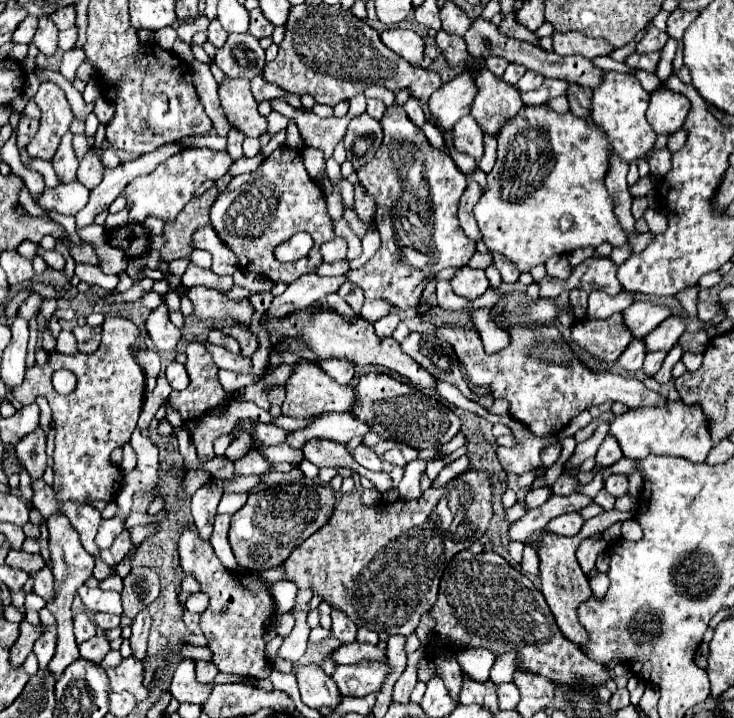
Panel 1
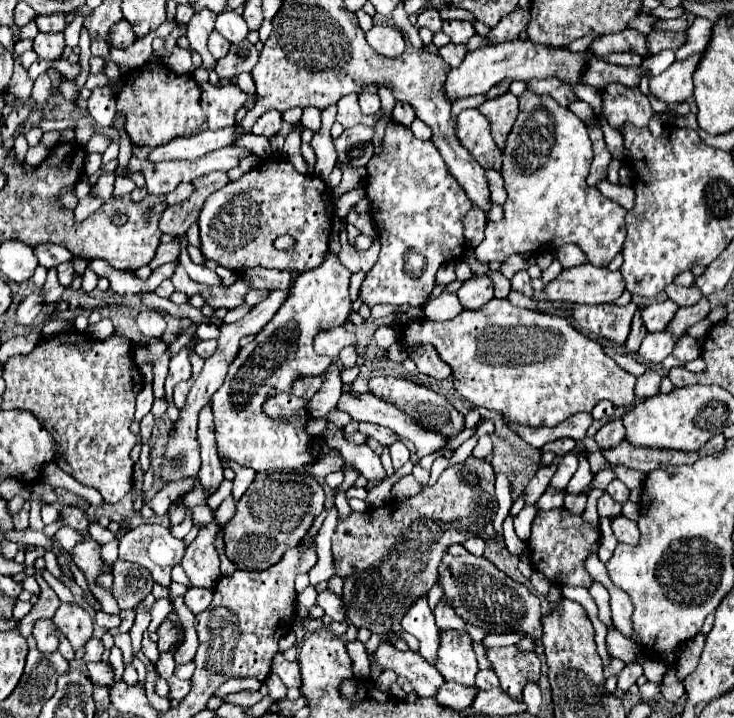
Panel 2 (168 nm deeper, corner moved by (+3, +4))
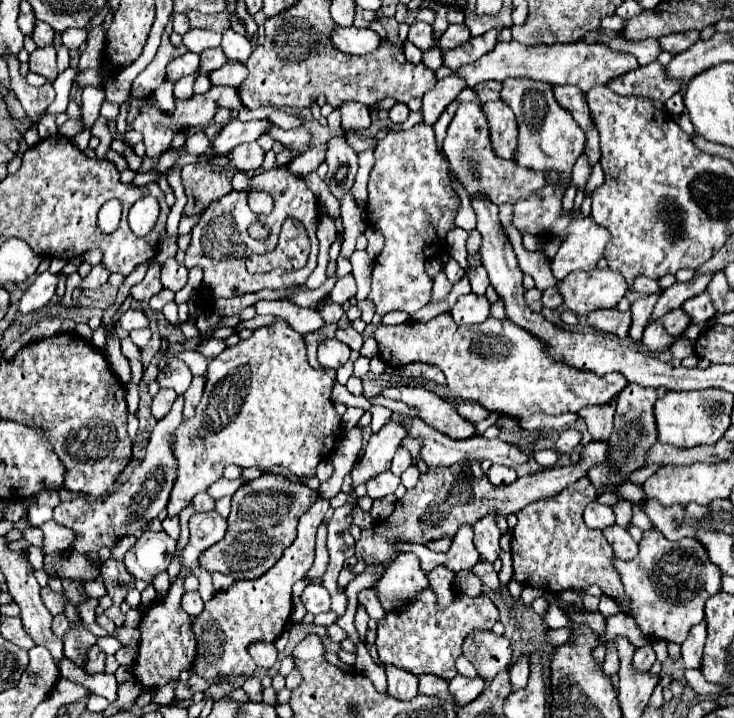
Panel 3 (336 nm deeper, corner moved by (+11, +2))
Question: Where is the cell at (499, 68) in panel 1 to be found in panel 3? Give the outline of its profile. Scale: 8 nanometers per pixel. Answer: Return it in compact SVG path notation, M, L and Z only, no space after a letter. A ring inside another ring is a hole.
M451 178L451 186L458 193L461 199L461 208L455 216L455 224L467 232L473 232L477 228L477 220L475 220L475 212L470 205L470 198L463 185L457 180L457 178Z

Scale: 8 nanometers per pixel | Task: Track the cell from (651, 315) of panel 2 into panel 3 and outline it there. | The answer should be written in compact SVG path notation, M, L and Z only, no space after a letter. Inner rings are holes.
M677 308L677 310L671 310L671 314L665 314L665 318L661 318L659 322L665 322L665 330L671 334L671 336L679 336L683 334L693 322L689 320L689 316Z

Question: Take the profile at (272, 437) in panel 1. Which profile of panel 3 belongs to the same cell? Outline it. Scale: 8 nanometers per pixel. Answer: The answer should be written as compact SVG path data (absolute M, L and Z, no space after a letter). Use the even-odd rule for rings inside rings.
M385 472L385 474L379 474L375 480L367 482L367 494L371 500L379 500L379 498L385 498L387 494L393 494L399 486L399 478L391 472Z

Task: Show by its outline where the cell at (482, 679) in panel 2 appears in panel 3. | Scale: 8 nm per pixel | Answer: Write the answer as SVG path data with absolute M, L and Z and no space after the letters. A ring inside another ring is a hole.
M459 656L459 658L457 658L455 668L457 668L457 672L459 672L459 674L463 674L463 676L469 676L469 678L477 676L477 670L473 670L473 664L471 664L465 656Z

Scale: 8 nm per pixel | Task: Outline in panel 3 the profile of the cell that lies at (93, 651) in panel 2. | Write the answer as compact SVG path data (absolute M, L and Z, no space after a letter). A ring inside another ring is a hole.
M93 646L89 650L89 660L87 660L87 670L91 674L97 674L97 672L103 672L105 670L105 652L99 648L99 646Z

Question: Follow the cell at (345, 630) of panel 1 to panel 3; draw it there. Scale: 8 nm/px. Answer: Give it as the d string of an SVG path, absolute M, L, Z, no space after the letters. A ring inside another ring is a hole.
M309 584L309 586L303 590L301 598L303 598L303 604L305 604L307 612L311 612L311 614L315 614L315 616L321 614L321 612L329 612L329 610L331 610L331 596L329 596L329 592L327 592L323 586L319 586L319 584Z

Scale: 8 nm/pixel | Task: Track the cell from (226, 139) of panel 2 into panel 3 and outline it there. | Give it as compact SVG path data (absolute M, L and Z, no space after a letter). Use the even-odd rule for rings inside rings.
M233 118L221 134L215 138L213 144L213 154L229 154L235 146L245 144L245 142L255 142L261 134L267 134L271 130L273 122L267 120L255 120L255 122L239 122Z

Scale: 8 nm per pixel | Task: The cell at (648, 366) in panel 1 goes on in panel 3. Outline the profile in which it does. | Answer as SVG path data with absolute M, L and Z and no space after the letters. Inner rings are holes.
M651 322L651 324L645 328L645 332L643 332L643 344L645 344L651 352L669 348L671 340L673 340L673 336L669 336L669 334L665 332L665 328L663 328L661 322Z

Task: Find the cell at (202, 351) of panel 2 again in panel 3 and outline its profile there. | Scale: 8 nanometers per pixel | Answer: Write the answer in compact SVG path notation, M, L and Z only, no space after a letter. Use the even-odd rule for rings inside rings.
M183 350L183 352L177 354L177 358L183 360L195 376L203 376L203 374L207 372L209 360L207 360L201 352L195 352L195 350Z

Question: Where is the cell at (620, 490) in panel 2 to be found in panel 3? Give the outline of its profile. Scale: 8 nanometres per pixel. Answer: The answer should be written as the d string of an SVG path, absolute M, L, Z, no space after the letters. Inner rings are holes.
M621 500L619 504L615 504L613 506L613 512L615 512L615 524L617 526L621 526L621 528L627 528L629 524L631 524L631 502L627 502L627 500Z

